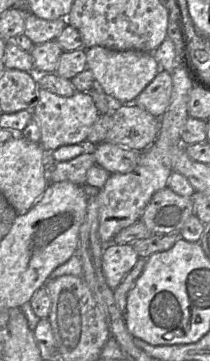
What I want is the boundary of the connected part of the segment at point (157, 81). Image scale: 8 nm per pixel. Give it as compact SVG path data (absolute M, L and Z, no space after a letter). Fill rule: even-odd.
M160 69L155 78L138 95L135 103L157 118L168 109L172 100L172 75Z

